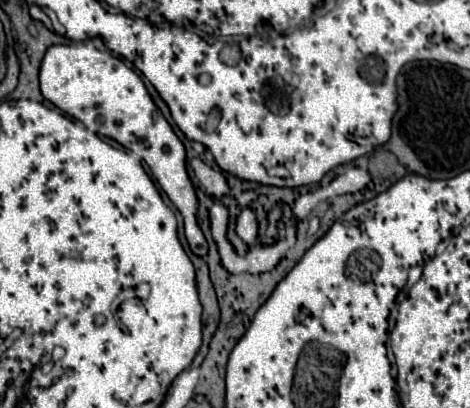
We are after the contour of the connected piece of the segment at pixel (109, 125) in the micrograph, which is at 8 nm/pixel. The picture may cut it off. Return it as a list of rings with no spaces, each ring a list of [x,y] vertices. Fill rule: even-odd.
[[[92,40],[52,45],[48,47],[48,53],[44,55],[40,67],[40,91],[68,117],[82,121],[94,133],[118,141],[122,147],[134,151],[140,159],[144,159],[162,191],[182,213],[190,251],[198,257],[206,257],[208,245],[196,223],[198,201],[186,173],[184,145],[166,119],[154,117],[156,105],[150,99],[144,81],[134,73],[134,69],[126,67],[124,61],[114,57],[110,51],[96,49]]]

